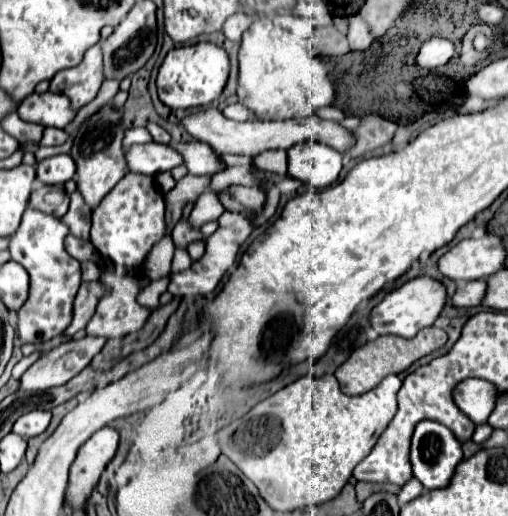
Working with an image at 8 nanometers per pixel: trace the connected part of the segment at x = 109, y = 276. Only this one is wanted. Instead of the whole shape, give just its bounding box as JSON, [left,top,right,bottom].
[85,272,151,340]

